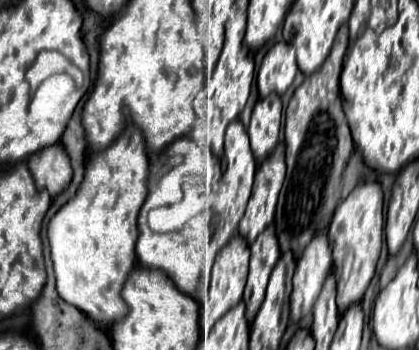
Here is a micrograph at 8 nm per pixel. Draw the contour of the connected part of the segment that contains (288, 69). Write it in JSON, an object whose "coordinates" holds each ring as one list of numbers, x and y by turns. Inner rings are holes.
{"coordinates":[[286,41,274,43,270,51,264,55,260,71,258,71,258,91,260,97,266,97,270,93,282,95,294,81,298,67,294,57,294,47]]}

